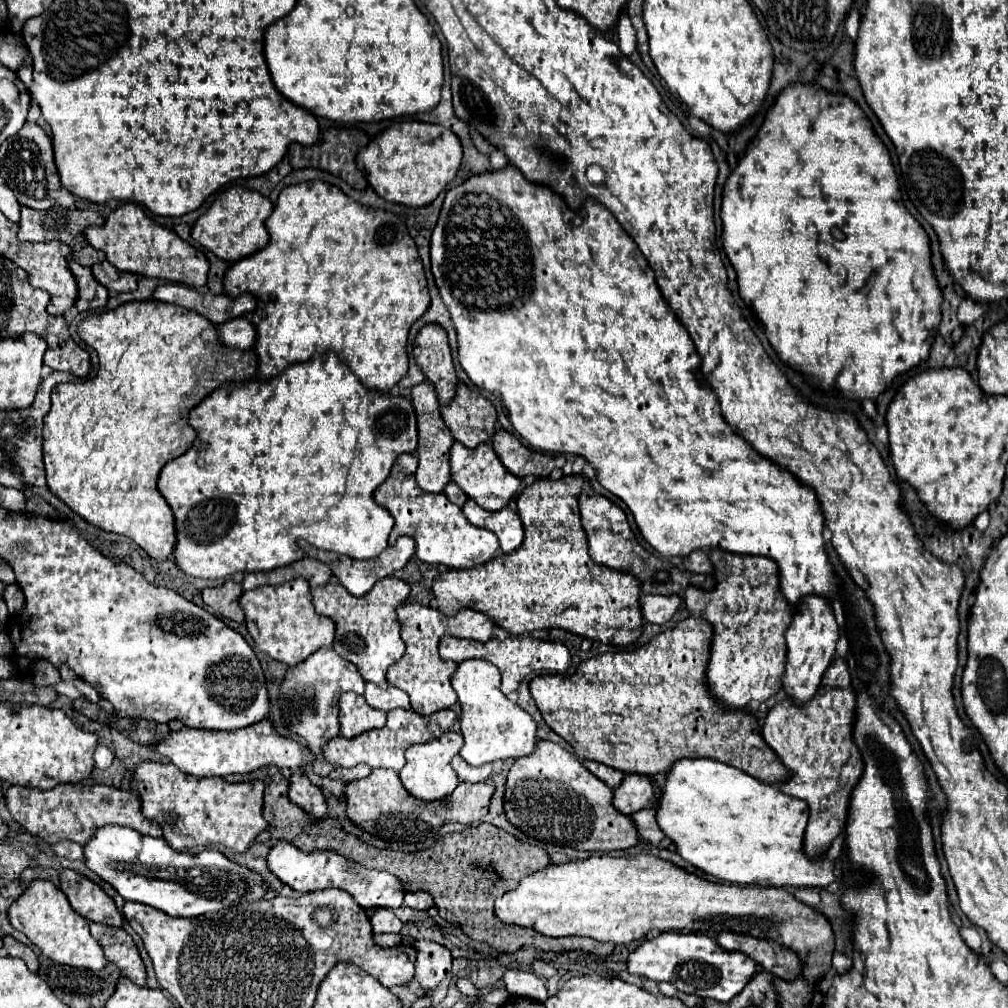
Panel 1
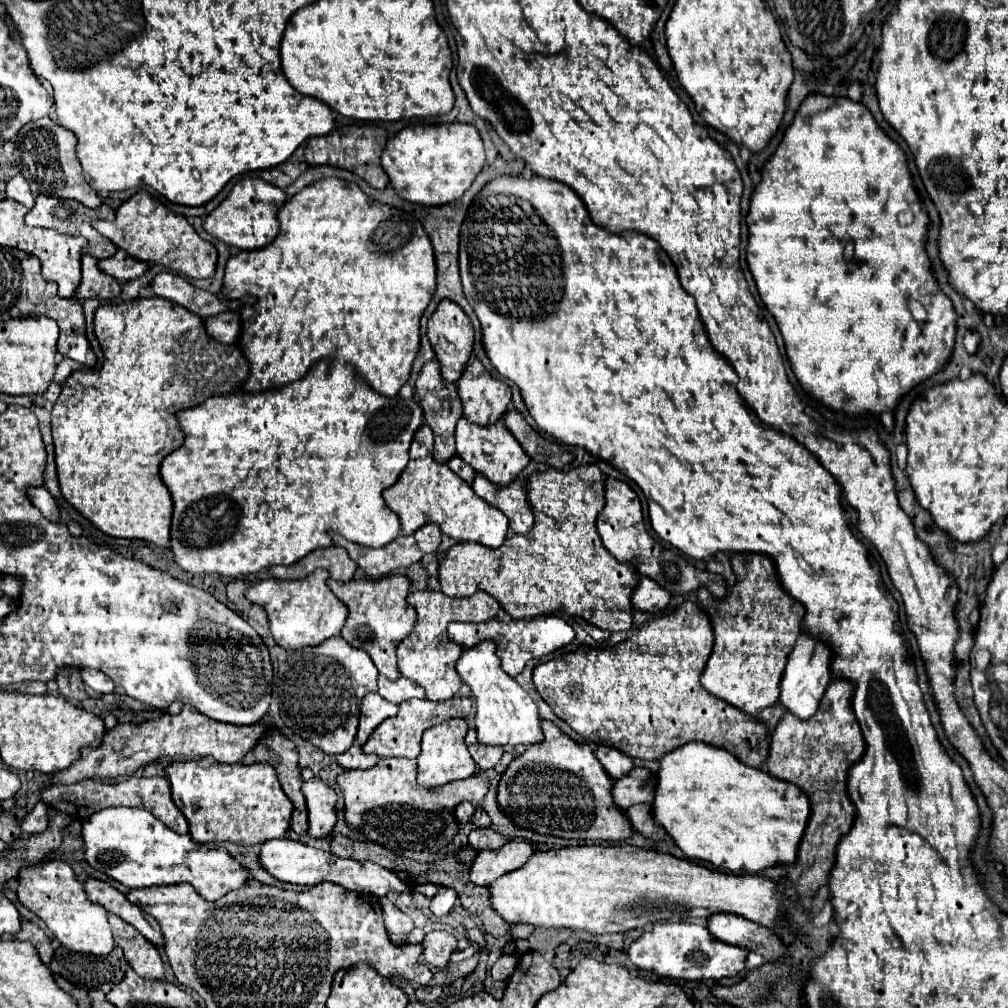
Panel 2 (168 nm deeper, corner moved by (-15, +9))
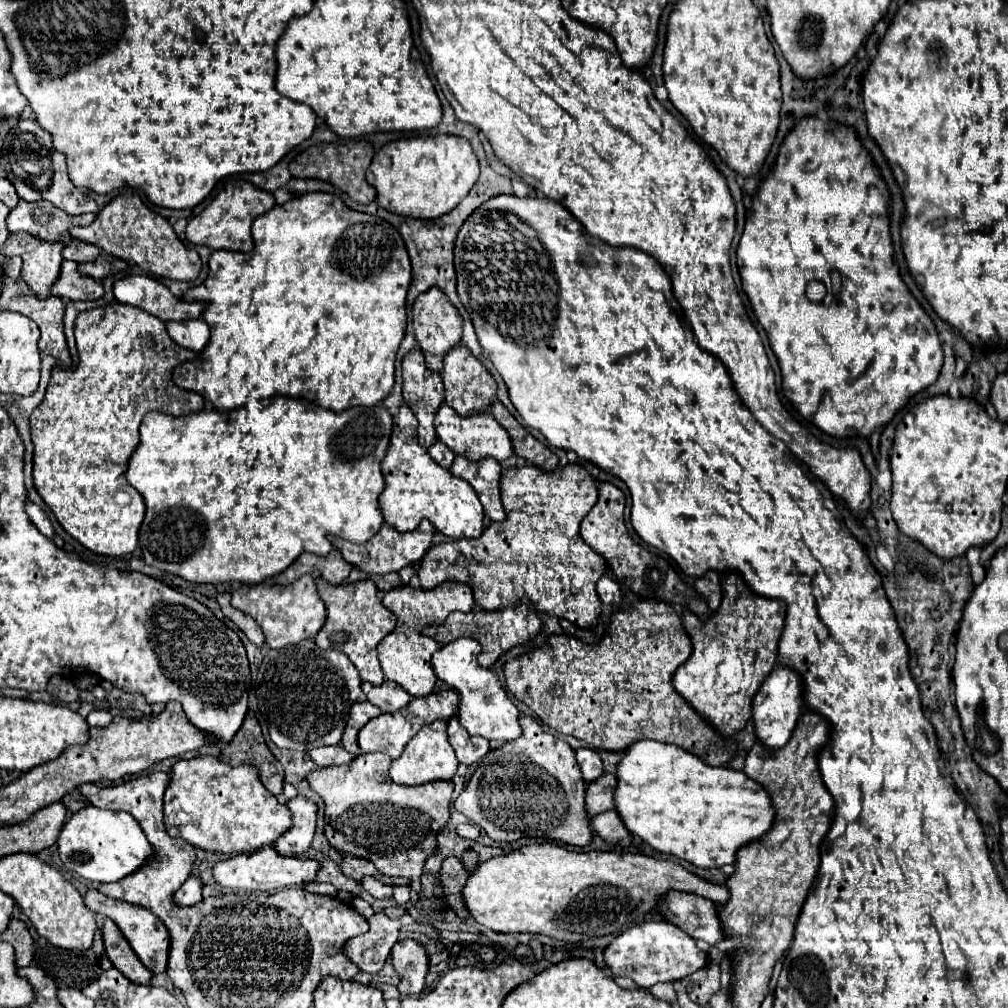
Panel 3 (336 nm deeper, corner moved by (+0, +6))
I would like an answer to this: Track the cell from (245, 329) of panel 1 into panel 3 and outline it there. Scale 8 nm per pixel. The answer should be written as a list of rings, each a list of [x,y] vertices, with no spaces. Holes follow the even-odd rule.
[[[203,319],[169,321],[169,323],[165,323],[165,327],[167,327],[169,337],[177,345],[181,345],[181,347],[185,347],[189,351],[195,351],[195,353],[199,353],[209,341],[209,327],[207,327],[207,323]]]

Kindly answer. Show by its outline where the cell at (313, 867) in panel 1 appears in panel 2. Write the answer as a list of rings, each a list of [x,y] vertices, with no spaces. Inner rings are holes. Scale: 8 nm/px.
[[[278,838],[278,840],[268,840],[262,850],[260,850],[260,862],[262,866],[278,880],[290,882],[290,884],[300,884],[300,886],[316,886],[324,880],[340,884],[348,890],[354,892],[368,892],[378,898],[386,896],[388,892],[406,892],[408,886],[390,870],[374,864],[374,862],[358,862],[352,858],[338,858],[332,852],[318,850],[314,846],[306,846],[298,840],[288,840],[288,838]]]

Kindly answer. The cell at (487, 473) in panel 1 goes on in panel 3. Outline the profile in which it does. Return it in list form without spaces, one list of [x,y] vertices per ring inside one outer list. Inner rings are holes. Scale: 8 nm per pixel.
[[[443,403],[435,415],[435,431],[437,431],[437,437],[455,455],[465,455],[467,459],[473,459],[473,461],[477,461],[481,457],[495,457],[497,461],[503,461],[513,455],[513,445],[511,445],[507,431],[495,421],[495,417],[489,411],[483,411],[479,415],[471,415],[471,417],[461,417],[461,415],[457,415],[455,409],[451,409],[449,405]]]

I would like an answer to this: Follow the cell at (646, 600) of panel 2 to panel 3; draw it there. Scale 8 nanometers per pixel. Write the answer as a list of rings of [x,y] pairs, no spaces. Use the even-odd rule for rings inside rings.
[[[603,575],[597,581],[597,595],[599,595],[601,603],[605,603],[605,605],[621,605],[621,601],[623,601],[623,593],[621,593],[619,585],[607,575]]]

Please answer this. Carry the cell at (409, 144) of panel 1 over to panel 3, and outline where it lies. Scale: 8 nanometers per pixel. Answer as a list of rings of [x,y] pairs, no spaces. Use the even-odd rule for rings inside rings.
[[[455,135],[411,137],[387,143],[365,173],[377,191],[377,203],[393,215],[437,219],[453,211],[479,179],[479,161],[467,139]]]

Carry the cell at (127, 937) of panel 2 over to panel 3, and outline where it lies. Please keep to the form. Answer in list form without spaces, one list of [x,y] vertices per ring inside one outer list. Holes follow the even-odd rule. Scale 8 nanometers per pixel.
[[[103,917],[101,921],[101,927],[103,927],[103,941],[105,941],[105,951],[109,955],[109,959],[113,961],[113,965],[127,977],[131,979],[133,983],[139,983],[139,985],[149,985],[151,981],[151,973],[147,971],[147,967],[143,967],[143,963],[137,959],[135,951],[129,947],[125,935],[117,929],[117,925]]]

